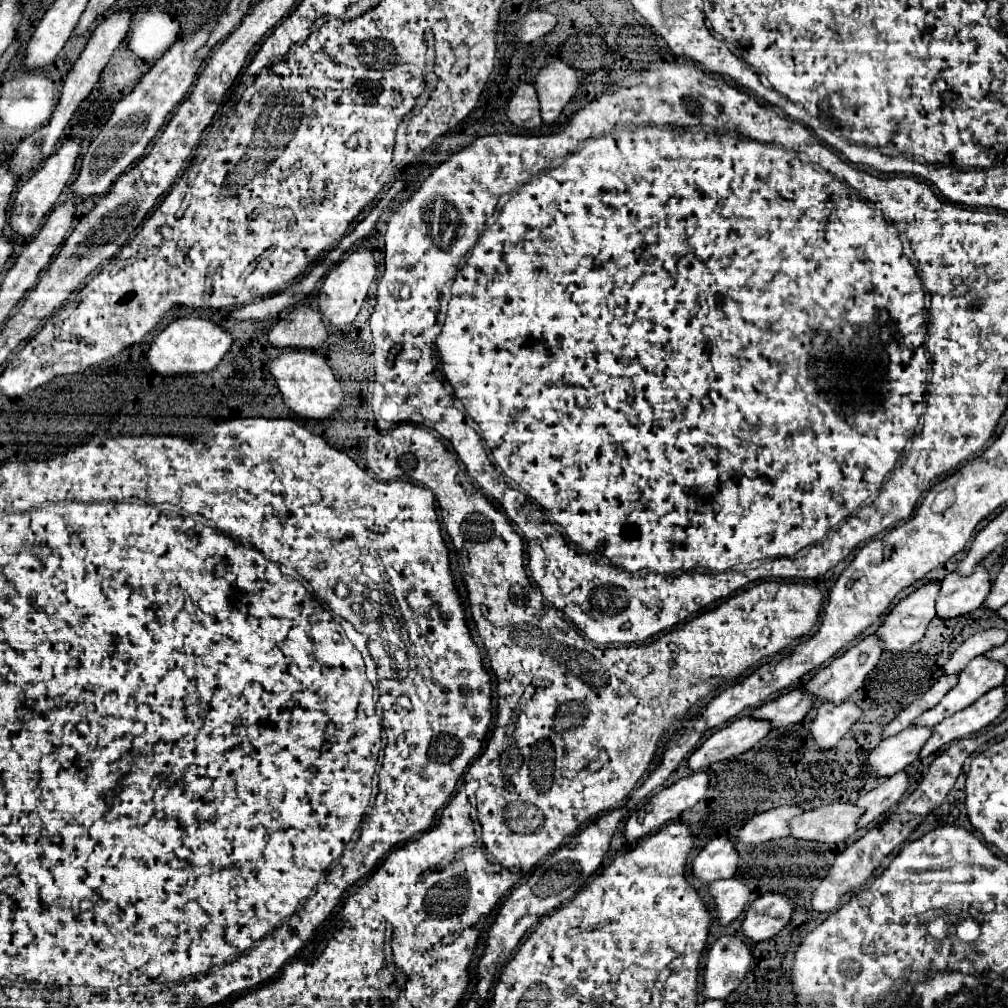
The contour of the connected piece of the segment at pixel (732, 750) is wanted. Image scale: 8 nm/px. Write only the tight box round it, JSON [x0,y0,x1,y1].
[688,716,770,770]

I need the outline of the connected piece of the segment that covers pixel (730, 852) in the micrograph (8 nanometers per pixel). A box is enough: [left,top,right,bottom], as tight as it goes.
[692,836,738,882]

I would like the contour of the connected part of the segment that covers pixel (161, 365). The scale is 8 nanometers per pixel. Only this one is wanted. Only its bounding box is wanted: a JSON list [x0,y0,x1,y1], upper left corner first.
[148,316,232,376]

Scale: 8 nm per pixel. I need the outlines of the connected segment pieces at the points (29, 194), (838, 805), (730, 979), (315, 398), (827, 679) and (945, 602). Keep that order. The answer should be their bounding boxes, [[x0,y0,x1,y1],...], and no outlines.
[[10,136,82,238],[790,802,862,842],[704,936,752,1000],[270,350,342,420],[806,634,884,704],[936,564,990,618]]

